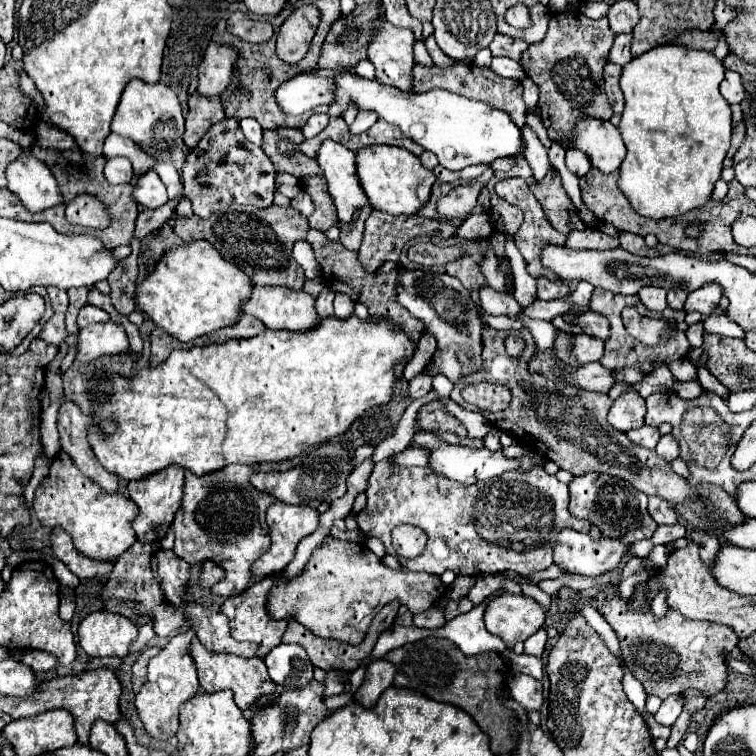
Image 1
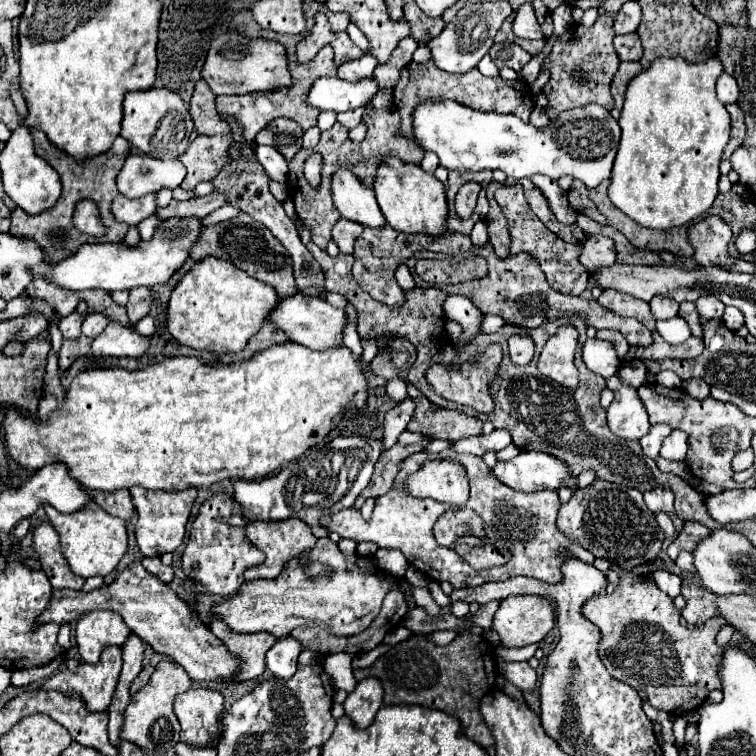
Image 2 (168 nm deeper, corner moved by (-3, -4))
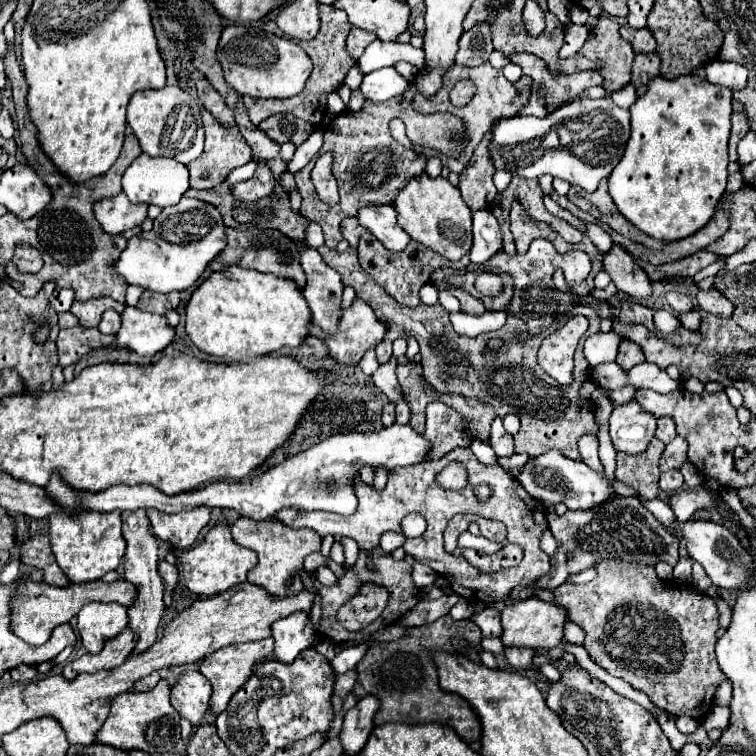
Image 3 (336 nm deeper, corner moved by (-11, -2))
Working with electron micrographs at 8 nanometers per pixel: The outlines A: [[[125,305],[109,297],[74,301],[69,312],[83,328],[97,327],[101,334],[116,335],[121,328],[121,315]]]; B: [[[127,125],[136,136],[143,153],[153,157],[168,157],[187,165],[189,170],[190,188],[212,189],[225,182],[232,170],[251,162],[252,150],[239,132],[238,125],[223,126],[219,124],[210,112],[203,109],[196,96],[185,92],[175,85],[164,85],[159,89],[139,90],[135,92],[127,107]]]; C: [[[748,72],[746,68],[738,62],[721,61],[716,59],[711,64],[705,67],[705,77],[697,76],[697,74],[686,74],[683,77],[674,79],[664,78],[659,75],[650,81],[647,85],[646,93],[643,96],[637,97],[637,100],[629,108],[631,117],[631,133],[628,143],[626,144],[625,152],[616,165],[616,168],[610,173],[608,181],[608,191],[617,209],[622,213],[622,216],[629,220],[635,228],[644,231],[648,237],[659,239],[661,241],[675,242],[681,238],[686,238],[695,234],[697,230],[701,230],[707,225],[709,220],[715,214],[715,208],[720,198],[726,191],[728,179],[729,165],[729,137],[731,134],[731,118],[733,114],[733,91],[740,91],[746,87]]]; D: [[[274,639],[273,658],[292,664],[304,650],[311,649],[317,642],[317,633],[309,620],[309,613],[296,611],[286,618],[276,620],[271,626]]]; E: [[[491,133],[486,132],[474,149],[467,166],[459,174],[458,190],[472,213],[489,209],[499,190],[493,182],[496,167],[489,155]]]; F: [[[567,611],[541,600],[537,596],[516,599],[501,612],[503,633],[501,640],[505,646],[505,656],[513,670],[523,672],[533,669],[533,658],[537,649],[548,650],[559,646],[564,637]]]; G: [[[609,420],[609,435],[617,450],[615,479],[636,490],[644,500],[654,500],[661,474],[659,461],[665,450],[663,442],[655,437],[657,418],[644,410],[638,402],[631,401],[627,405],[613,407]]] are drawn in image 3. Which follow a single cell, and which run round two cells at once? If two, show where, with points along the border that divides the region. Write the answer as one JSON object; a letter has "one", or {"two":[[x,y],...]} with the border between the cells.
{"A":{"two":[[121,314],[114,309],[107,309],[101,315],[97,327]]},"B":{"two":[[203,109],[200,116],[204,135],[203,148],[197,157],[186,164]]},"C":{"two":[[705,76],[711,83],[723,85],[732,91]]},"D":"one","E":"one","F":{"two":[[505,647],[522,646],[536,649]]},"G":{"two":[[654,436],[638,453],[617,451]]}}

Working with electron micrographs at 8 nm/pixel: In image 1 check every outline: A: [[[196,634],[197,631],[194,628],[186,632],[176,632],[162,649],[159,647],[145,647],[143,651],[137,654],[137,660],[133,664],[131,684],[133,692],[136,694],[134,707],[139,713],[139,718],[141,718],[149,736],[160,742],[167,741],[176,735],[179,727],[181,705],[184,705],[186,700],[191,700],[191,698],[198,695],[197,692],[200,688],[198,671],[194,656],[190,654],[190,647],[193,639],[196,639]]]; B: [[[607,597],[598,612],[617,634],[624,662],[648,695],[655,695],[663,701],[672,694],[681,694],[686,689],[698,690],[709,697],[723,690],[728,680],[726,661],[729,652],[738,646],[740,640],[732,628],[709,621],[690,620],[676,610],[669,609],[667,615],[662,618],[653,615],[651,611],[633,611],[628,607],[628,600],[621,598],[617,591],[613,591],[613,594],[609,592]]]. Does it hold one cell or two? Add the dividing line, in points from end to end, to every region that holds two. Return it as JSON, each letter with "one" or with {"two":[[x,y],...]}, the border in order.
{"A":{"two":[[162,649],[147,663],[146,680],[136,694]]},"B":"one"}

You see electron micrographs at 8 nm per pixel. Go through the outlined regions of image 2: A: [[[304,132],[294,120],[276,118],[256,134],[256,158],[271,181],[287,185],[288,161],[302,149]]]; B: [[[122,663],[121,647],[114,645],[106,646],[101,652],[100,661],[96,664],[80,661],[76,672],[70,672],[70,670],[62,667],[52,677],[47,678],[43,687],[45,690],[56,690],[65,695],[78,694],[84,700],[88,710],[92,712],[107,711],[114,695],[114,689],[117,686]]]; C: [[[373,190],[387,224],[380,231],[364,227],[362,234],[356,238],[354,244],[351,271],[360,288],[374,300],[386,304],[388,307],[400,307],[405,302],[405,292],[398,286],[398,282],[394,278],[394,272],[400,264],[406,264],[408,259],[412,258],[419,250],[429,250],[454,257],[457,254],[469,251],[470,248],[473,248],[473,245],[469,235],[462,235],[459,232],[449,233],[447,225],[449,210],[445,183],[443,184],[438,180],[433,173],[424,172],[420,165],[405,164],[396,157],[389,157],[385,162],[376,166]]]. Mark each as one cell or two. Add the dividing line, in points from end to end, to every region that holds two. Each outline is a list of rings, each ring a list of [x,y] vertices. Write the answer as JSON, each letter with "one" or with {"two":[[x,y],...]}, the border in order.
{"A":{"two":[[257,145],[272,145],[287,161]]},"B":"one","C":{"two":[[387,224],[389,223],[398,231],[407,233],[433,236],[448,233]]}}

